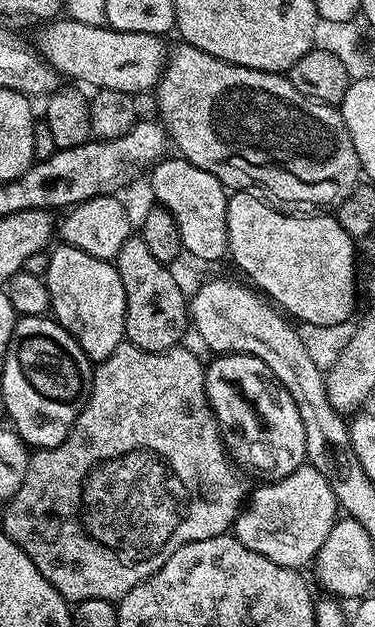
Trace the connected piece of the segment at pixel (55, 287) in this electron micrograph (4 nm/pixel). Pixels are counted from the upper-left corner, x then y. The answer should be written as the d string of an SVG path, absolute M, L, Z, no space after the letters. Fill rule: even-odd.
M71 245L49 250L50 262L44 278L50 292L49 312L80 343L84 355L97 363L108 359L126 336L126 296L113 261L96 259Z

